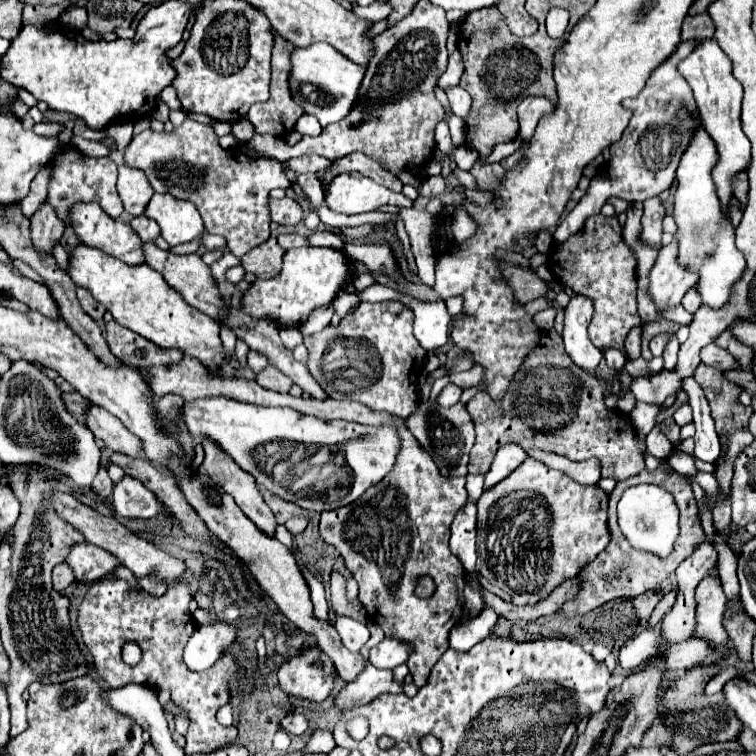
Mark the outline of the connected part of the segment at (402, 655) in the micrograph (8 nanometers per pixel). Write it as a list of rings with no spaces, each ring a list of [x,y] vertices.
[[[384,638],[384,642],[374,646],[368,656],[372,666],[376,666],[380,670],[382,668],[396,668],[396,666],[404,664],[406,658],[408,658],[408,646],[392,640],[392,638]]]

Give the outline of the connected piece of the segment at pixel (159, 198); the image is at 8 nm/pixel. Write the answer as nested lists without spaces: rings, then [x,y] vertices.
[[[154,194],[146,208],[146,216],[158,222],[160,232],[170,246],[200,242],[200,246],[206,250],[226,248],[224,238],[216,238],[204,230],[196,206],[192,206],[192,202],[174,198],[172,194]]]

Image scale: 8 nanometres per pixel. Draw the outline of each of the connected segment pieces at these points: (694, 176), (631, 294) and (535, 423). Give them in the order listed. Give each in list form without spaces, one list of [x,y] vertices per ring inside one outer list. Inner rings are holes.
[[[698,128],[694,140],[684,152],[678,172],[676,172],[676,202],[674,202],[674,220],[678,224],[680,238],[680,262],[700,274],[698,290],[702,294],[702,302],[720,308],[724,300],[730,296],[732,284],[744,272],[744,256],[738,252],[734,244],[734,228],[728,218],[724,218],[720,210],[720,200],[714,190],[714,182],[710,176],[710,168],[716,164],[716,146],[708,134]]]
[[[602,214],[588,218],[582,234],[574,234],[548,254],[548,266],[560,284],[592,298],[594,320],[588,328],[592,342],[600,350],[614,346],[624,352],[624,338],[630,328],[640,322],[640,316],[636,312],[636,258],[622,240],[622,226],[618,218],[606,218]]]
[[[540,346],[526,358],[504,402],[492,402],[482,390],[468,402],[468,412],[476,426],[470,474],[485,475],[496,450],[510,442],[520,444],[524,450],[548,450],[572,462],[596,456],[602,462],[602,478],[626,480],[644,468],[630,418],[604,406],[604,382],[572,366],[568,356],[564,352],[556,354],[554,348]]]

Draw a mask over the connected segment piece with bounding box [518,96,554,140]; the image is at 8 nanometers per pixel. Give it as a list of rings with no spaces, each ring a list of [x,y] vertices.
[[[528,96],[518,106],[518,120],[520,120],[520,136],[524,140],[530,140],[534,134],[534,128],[538,126],[538,120],[542,114],[552,112],[554,106],[544,96]]]

